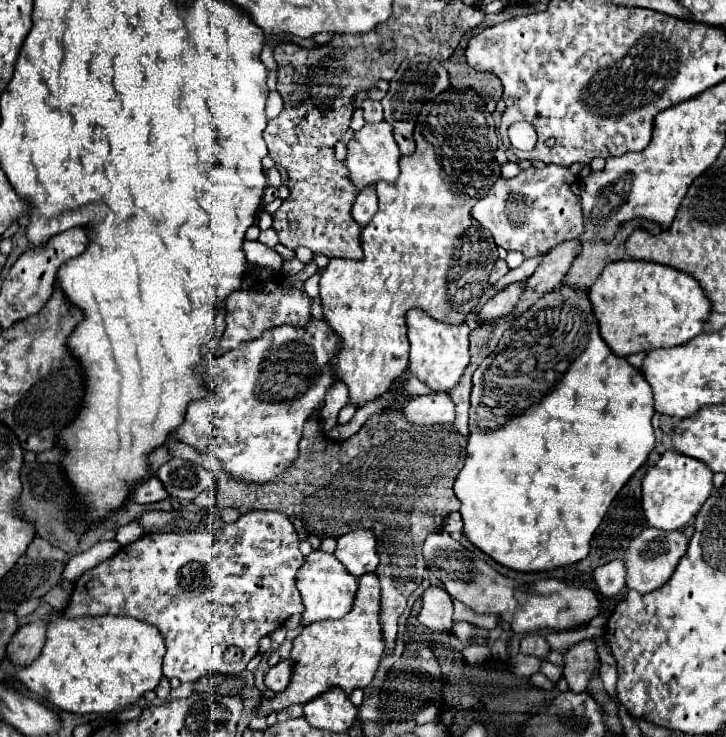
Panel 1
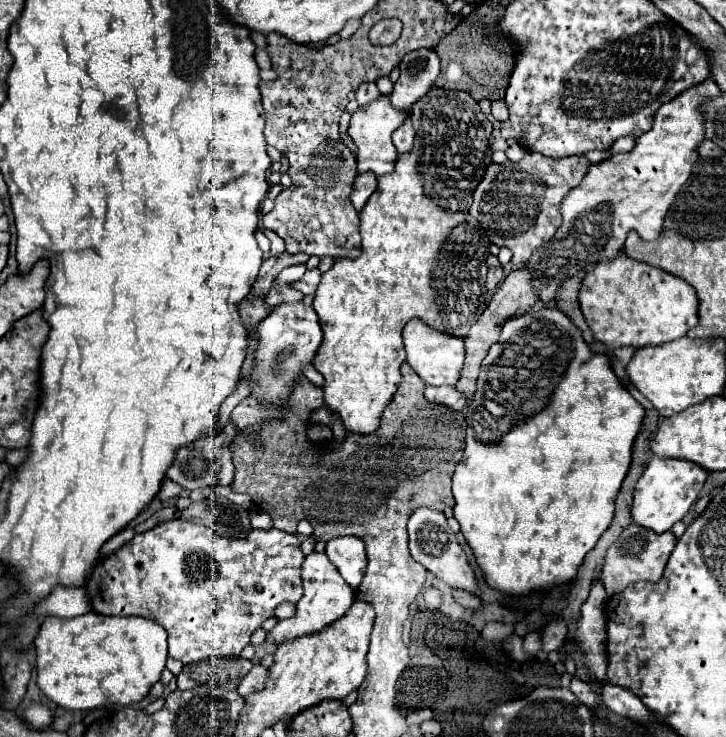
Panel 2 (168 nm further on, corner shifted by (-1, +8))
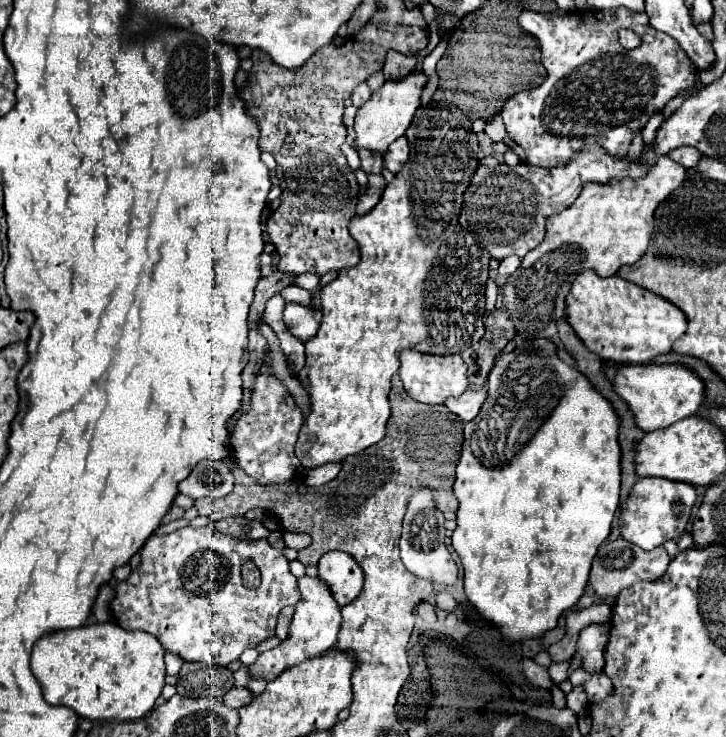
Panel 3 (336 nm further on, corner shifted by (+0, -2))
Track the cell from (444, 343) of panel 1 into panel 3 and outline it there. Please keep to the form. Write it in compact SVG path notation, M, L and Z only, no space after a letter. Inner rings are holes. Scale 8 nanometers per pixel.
M404 350L400 354L400 378L410 398L424 402L424 404L442 404L450 396L460 396L468 388L468 376L466 376L466 364L458 354L450 356L436 356L436 354L424 354L418 350Z

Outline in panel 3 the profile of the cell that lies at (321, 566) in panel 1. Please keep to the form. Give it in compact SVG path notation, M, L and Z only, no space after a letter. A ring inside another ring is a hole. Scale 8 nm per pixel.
M302 576L302 578L298 578L298 588L302 592L302 598L296 604L296 612L294 612L294 618L292 618L292 624L288 630L288 638L282 640L276 648L262 652L258 656L258 660L250 666L250 672L254 678L272 680L282 670L286 670L286 668L290 668L290 666L294 666L306 658L314 658L314 656L324 654L338 640L342 614L340 614L338 602L334 602L334 598L332 598L330 586L324 584L324 580L318 576Z

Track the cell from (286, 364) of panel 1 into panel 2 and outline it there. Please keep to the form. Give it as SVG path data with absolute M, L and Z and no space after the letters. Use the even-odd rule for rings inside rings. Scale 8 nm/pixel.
M303 302L279 304L265 320L261 320L261 324L257 324L257 330L259 346L253 362L251 394L265 404L283 404L289 398L293 384L303 376L301 366L313 362L321 344L323 332L319 326L317 312L313 310L313 306L305 306Z

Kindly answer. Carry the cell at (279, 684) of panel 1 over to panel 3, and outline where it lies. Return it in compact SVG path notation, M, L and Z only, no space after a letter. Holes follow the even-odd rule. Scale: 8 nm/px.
M232 688L226 696L224 696L224 702L232 708L242 708L246 704L252 702L252 692L248 688Z

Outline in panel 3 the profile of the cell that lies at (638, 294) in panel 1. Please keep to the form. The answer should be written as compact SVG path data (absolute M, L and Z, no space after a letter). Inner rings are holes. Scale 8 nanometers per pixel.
M592 270L576 276L566 306L566 318L588 350L602 360L620 364L648 364L654 358L668 354L672 344L682 338L688 328L686 314L670 300L620 276L602 278Z

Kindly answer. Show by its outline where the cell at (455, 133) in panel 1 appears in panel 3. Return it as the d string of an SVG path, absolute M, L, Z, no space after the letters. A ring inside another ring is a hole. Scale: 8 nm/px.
M430 102L426 106L420 106L412 118L410 128L406 130L406 138L410 142L410 158L404 164L402 172L396 174L394 182L386 186L380 202L364 216L354 216L350 222L350 234L352 238L358 242L360 246L360 262L354 268L342 268L338 272L338 278L334 282L330 282L328 286L322 288L320 294L320 304L322 304L322 322L320 322L320 330L318 334L308 340L306 346L306 366L300 372L300 380L304 382L310 400L312 400L312 412L308 414L306 422L302 424L298 442L296 442L296 456L302 462L304 468L316 468L322 466L326 462L342 462L346 456L350 454L358 454L364 448L380 442L384 438L384 428L386 428L386 420L390 418L390 404L388 404L388 392L390 392L390 378L398 372L400 368L400 360L396 358L402 350L406 348L418 348L420 352L428 352L428 354L462 354L468 346L476 344L482 334L484 334L484 284L488 280L488 272L490 272L490 254L488 250L482 252L482 256L478 256L478 252L474 252L476 248L472 244L466 244L466 236L460 232L462 228L458 226L458 216L462 212L462 204L464 204L464 192L470 186L470 180L478 168L478 136L476 132L472 132L472 120L460 112L456 106L452 104L438 104L438 102Z

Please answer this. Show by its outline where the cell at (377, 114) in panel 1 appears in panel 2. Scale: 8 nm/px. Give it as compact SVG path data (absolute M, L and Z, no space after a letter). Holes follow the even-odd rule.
M365 82L365 84L361 84L361 86L357 88L355 96L357 96L357 102L359 102L359 106L361 106L361 104L373 102L373 100L375 100L377 96L381 96L381 94L379 94L375 82Z

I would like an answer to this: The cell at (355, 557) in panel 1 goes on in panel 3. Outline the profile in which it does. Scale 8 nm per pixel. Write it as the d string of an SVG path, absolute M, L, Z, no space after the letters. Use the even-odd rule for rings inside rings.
M326 552L318 562L318 576L330 586L340 606L352 602L364 586L364 572L360 564L346 552Z

